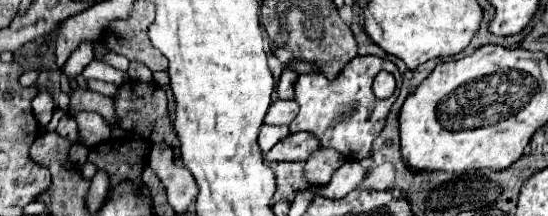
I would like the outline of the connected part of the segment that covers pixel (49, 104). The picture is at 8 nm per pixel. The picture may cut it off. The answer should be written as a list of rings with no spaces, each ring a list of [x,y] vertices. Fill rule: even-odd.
[[[40,91],[32,99],[32,107],[34,107],[34,115],[36,115],[36,121],[38,121],[40,129],[46,131],[46,125],[50,123],[52,113],[54,113],[54,99],[52,99],[52,95],[48,91]]]

